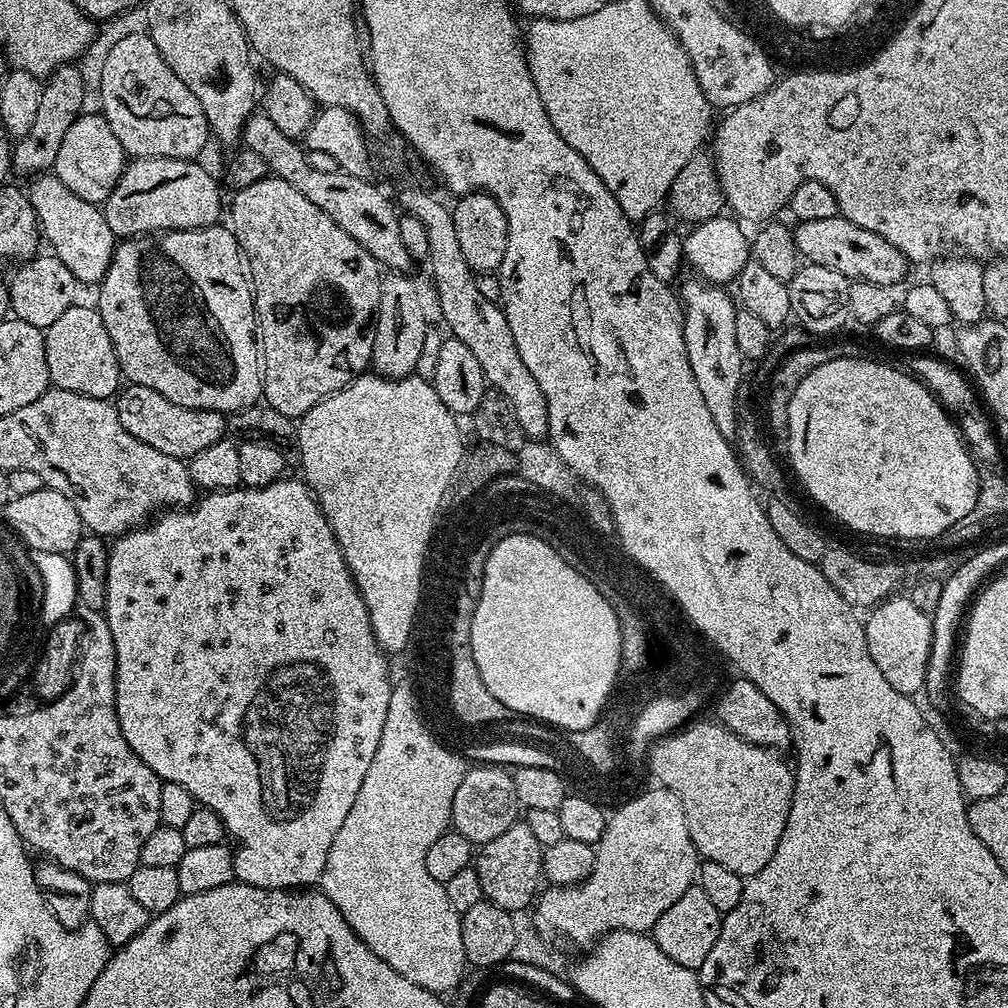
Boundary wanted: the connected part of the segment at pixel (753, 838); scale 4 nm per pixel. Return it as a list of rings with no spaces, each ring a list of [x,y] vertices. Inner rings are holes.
[[[719,722],[696,723],[689,723],[653,743],[646,764],[652,767],[656,775],[655,783],[661,788],[670,789],[682,802],[686,826],[697,853],[704,860],[718,862],[718,866],[734,870],[734,874],[745,878],[753,876],[762,870],[762,866],[766,866],[766,862],[770,862],[770,858],[774,858],[774,850],[778,850],[778,838],[782,838],[782,830],[786,830],[786,818],[792,805],[793,769],[789,761],[787,764],[780,757],[783,755],[779,751],[754,746],[738,738],[738,734]]]

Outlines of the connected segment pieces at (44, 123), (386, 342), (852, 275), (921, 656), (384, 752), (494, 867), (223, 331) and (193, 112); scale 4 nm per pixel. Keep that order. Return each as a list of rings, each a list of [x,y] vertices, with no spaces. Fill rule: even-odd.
[[[75,63],[66,64],[59,72],[47,77],[38,102],[38,118],[34,118],[34,126],[17,143],[20,145],[17,148],[15,145],[10,152],[10,168],[15,175],[17,172],[20,176],[35,178],[55,169],[58,149],[62,146],[62,138],[66,138],[66,130],[70,130],[85,111],[84,76],[76,67]]]
[[[389,271],[380,282],[380,306],[374,317],[371,367],[379,375],[400,380],[415,373],[422,344],[430,331],[420,288],[403,271]]]
[[[845,216],[821,218],[818,222],[800,222],[795,225],[794,231],[798,250],[807,263],[830,266],[834,270],[838,270],[838,274],[847,276],[849,281],[865,280],[875,284],[896,286],[896,283],[907,274],[908,268],[910,269],[910,261],[890,242],[886,242],[886,238],[882,238],[870,230],[862,230],[862,226],[854,226],[854,222],[850,222]]]
[[[900,595],[881,601],[867,613],[868,620],[866,616],[863,621],[864,633],[866,634],[866,646],[870,650],[870,658],[874,658],[878,670],[882,670],[883,676],[886,677],[886,682],[890,682],[894,690],[915,697],[916,691],[924,688],[932,645],[932,617],[929,613],[918,610],[918,606],[914,606],[914,602],[907,595]]]
[[[408,682],[397,683],[390,694],[386,726],[382,726],[382,738],[378,750],[374,750],[374,762],[370,762],[370,770],[366,770],[366,778],[362,778],[362,790],[358,790],[346,822],[342,822],[338,834],[334,834],[319,882],[324,895],[338,906],[354,934],[358,934],[361,942],[374,950],[386,966],[398,970],[402,978],[437,994],[451,993],[458,986],[466,973],[466,961],[461,913],[450,906],[444,886],[434,882],[426,871],[426,850],[430,850],[430,845],[443,832],[449,831],[454,793],[465,771],[465,761],[441,743],[422,719],[417,689]]]
[[[526,822],[509,823],[508,828],[498,838],[479,845],[474,856],[474,867],[478,874],[478,882],[482,882],[482,894],[494,906],[502,910],[519,914],[524,907],[537,899],[542,888],[544,870],[544,848],[534,838],[530,826]]]
[[[219,223],[208,228],[191,228],[185,232],[166,232],[149,234],[135,238],[124,238],[117,243],[112,261],[106,270],[104,279],[98,285],[100,297],[94,301],[102,318],[102,326],[106,326],[106,334],[110,334],[110,342],[114,346],[114,354],[120,363],[120,371],[125,381],[142,386],[150,386],[162,394],[162,398],[170,398],[178,406],[197,408],[198,410],[214,410],[231,414],[249,408],[262,396],[262,353],[258,347],[258,325],[256,323],[256,302],[252,294],[246,261],[240,251],[240,244],[231,227],[220,228]]]
[[[147,31],[132,32],[129,36],[124,36],[121,40],[116,40],[112,44],[112,49],[104,56],[104,65],[100,68],[100,104],[104,121],[110,126],[110,130],[114,130],[114,138],[118,138],[118,142],[122,142],[125,153],[132,158],[143,158],[153,156],[154,158],[174,158],[175,160],[196,160],[199,152],[207,146],[210,141],[210,129],[208,119],[202,110],[202,106],[198,102],[198,98],[194,98],[194,94],[190,94],[190,90],[186,90],[186,82],[182,82],[182,78],[178,78],[178,74],[174,74],[174,70],[170,70],[170,66],[166,66],[166,62],[162,58],[162,54],[158,50],[158,46],[154,46],[152,37]]]

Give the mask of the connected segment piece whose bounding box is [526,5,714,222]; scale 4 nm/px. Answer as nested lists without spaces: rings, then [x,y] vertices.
[[[608,5],[602,6],[602,10],[598,10],[598,14],[586,14],[582,18],[533,19],[529,23],[532,25],[526,28],[528,69],[536,83],[538,98],[542,98],[542,106],[548,108],[548,117],[554,130],[558,130],[558,134],[562,134],[562,138],[566,138],[566,142],[570,142],[570,146],[574,146],[574,150],[578,150],[578,154],[582,154],[582,158],[586,158],[590,170],[594,170],[594,174],[598,174],[598,178],[602,178],[606,190],[610,190],[610,194],[614,194],[618,206],[622,206],[626,219],[639,222],[661,207],[658,197],[640,196],[640,188],[662,188],[662,190],[670,188],[674,178],[677,178],[678,172],[682,170],[686,162],[689,162],[696,152],[701,151],[703,144],[700,143],[703,142],[707,132],[709,135],[710,125],[713,123],[714,108],[708,103],[701,85],[696,88],[696,96],[692,96],[692,100],[696,100],[696,108],[688,108],[688,112],[684,112],[684,96],[680,96],[680,92],[676,92],[676,88],[672,88],[672,92],[668,92],[668,84],[680,84],[680,80],[684,80],[684,76],[688,76],[688,68],[692,65],[690,58],[684,60],[686,56],[680,56],[680,51],[684,49],[682,45],[676,48],[676,60],[672,60],[672,52],[656,52],[656,48],[664,48],[664,40],[668,40],[668,48],[672,48],[672,40],[676,37],[673,32],[668,36],[644,36],[644,28],[640,28],[640,36],[632,36],[632,32],[636,32],[636,28],[628,28],[628,20],[604,20],[604,16],[608,16]]]

